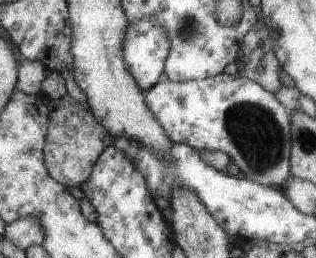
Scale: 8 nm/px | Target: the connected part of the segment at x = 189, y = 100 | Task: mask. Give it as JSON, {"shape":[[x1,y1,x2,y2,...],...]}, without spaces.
{"shape":[[224,73,188,81,162,78,144,91,144,101,172,143,184,144,197,151,205,149,227,153,232,163,239,168,240,177,259,185,282,189,291,176,291,114,275,99,273,92,265,90,256,82,238,74,229,76]]}

